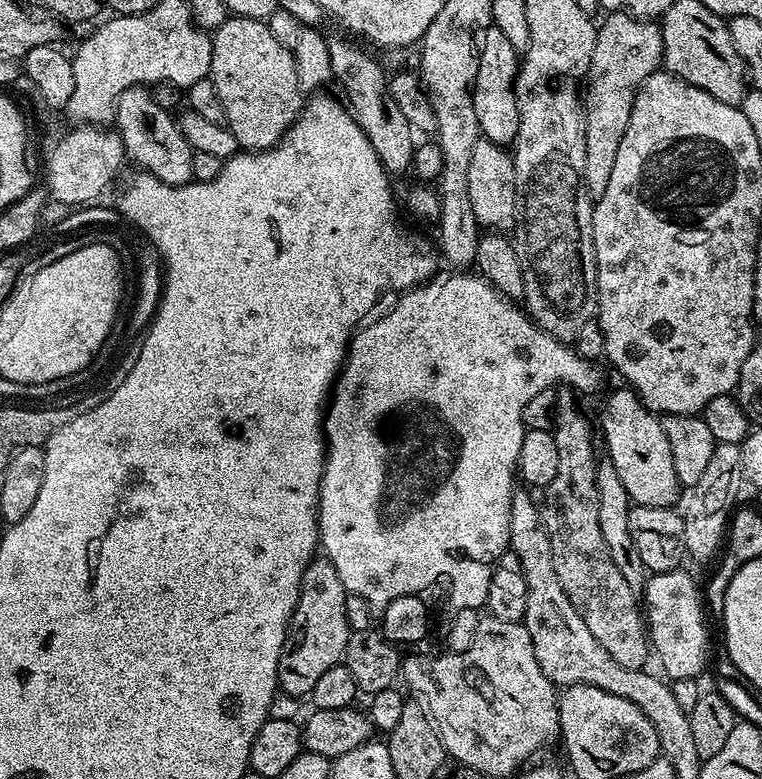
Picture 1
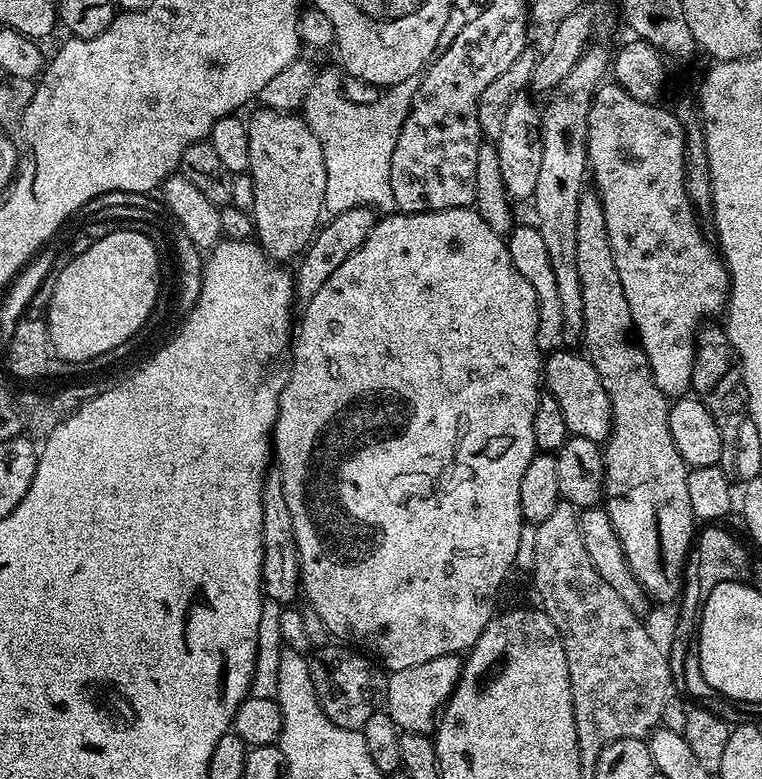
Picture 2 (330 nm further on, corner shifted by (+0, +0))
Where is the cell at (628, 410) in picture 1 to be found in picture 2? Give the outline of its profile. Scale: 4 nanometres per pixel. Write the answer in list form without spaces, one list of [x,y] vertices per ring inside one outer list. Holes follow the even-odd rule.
[[[553,351],[543,361],[542,380],[547,391],[558,402],[566,428],[573,436],[590,438],[597,442],[607,441],[612,435],[612,407],[606,394],[606,386],[598,378],[598,370],[594,370],[587,355],[579,351],[560,351]]]

